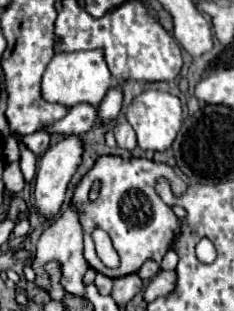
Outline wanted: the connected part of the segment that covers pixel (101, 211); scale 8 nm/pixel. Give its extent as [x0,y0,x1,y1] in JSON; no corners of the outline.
[70,155,188,277]

